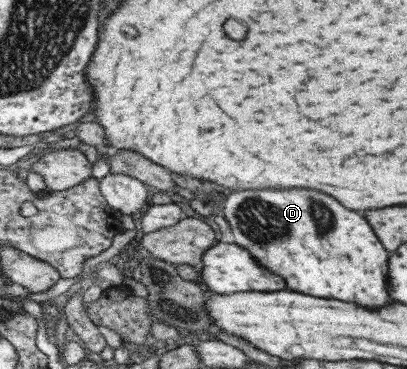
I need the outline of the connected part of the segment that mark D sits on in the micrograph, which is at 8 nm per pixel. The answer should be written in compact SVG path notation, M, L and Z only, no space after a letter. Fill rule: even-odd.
M261 189L259 195L257 191L233 191L225 198L221 215L229 224L233 244L246 249L261 267L283 277L289 291L323 299L339 299L347 303L357 303L361 307L383 307L391 301L385 283L387 251L379 245L367 221L355 211L341 207L333 197L313 189ZM257 199L261 199L269 207L257 207Z

